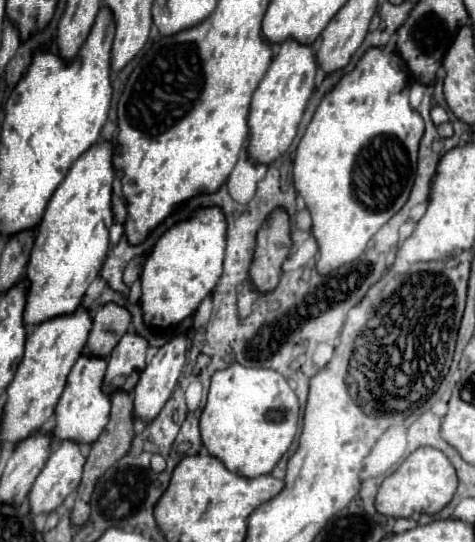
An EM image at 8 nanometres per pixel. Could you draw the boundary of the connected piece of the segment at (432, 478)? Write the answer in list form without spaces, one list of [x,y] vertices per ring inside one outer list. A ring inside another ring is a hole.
[[[420,447],[410,453],[406,461],[382,481],[376,495],[376,509],[388,517],[410,517],[418,521],[420,515],[440,513],[452,501],[456,487],[456,469],[452,467],[450,459],[434,447]]]

